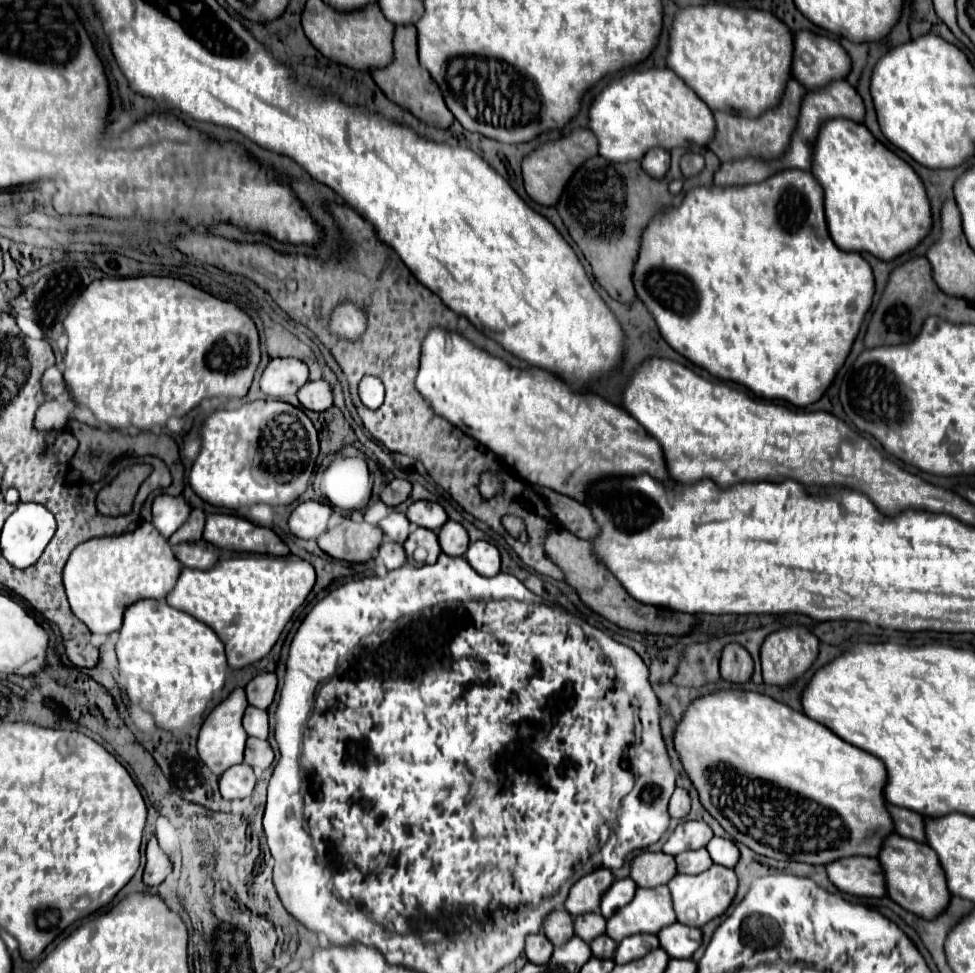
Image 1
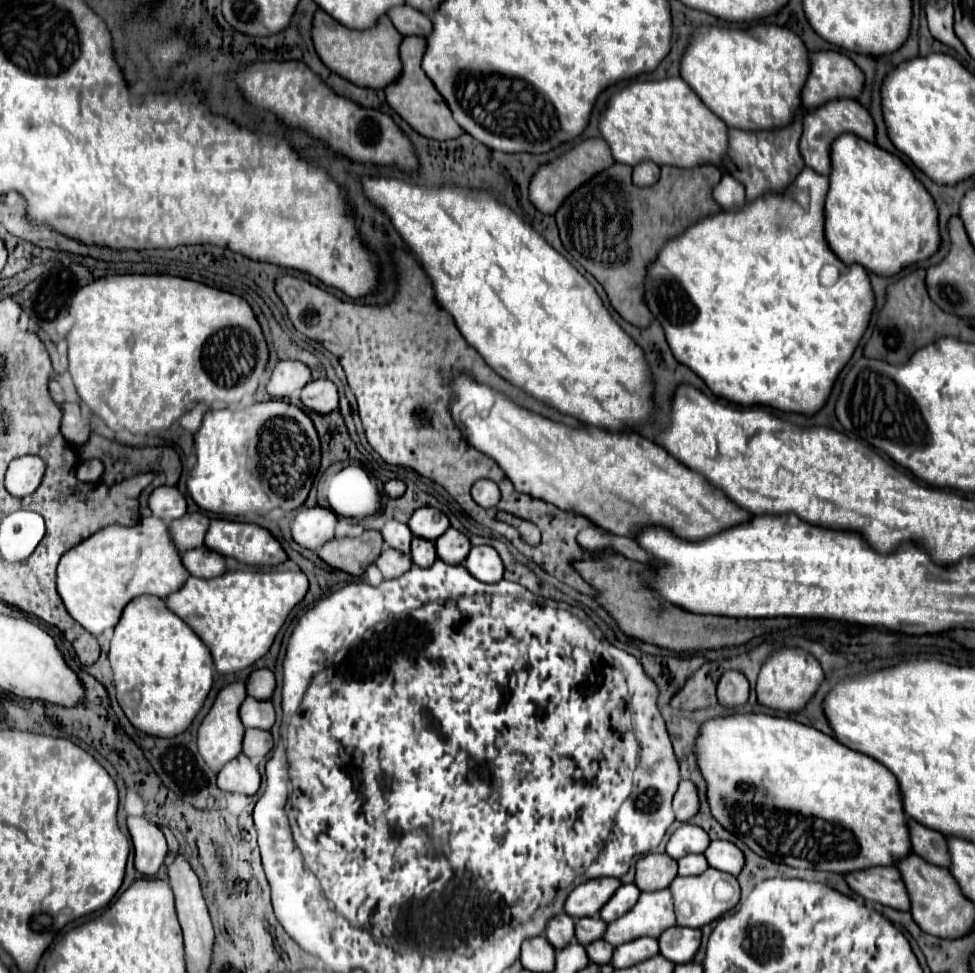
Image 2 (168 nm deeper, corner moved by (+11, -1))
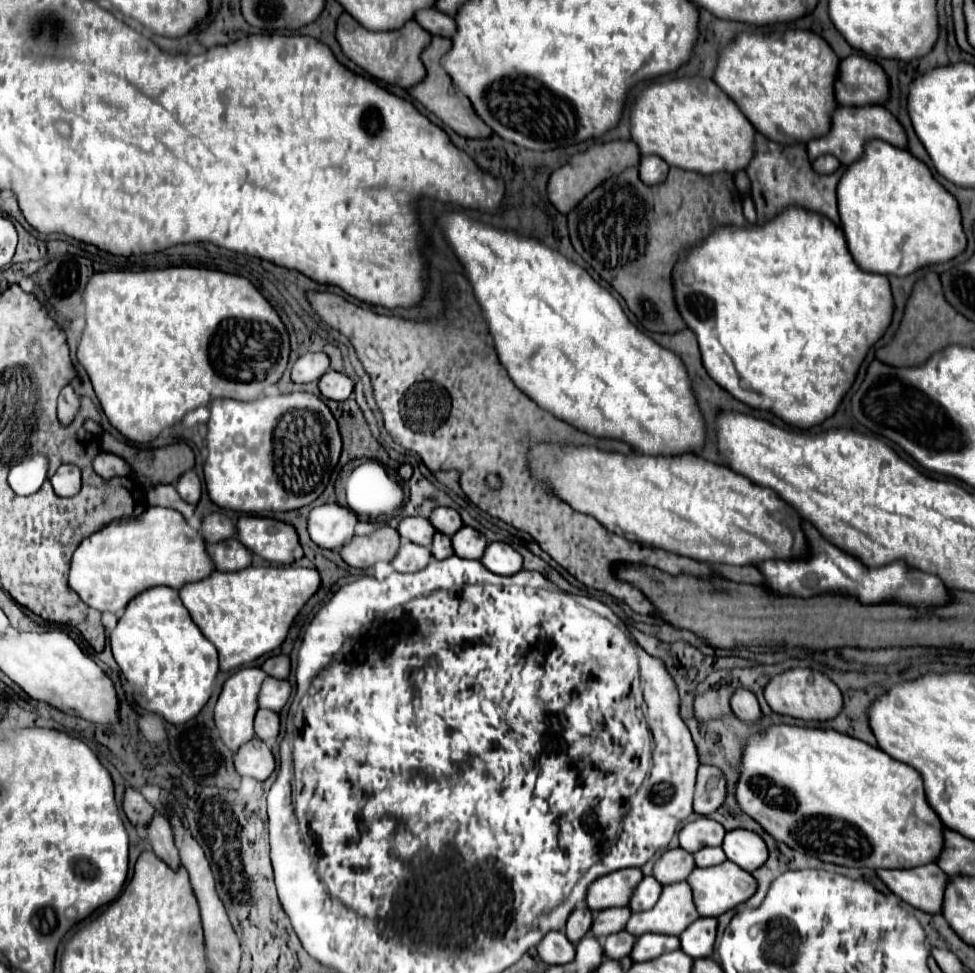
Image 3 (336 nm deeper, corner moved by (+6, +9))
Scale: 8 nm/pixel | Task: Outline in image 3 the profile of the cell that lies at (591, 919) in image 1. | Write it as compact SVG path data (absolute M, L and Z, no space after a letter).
M614 907L614 909L596 911L590 933L602 943L602 939L606 939L606 935L622 931L628 917L630 917L630 909L628 907Z

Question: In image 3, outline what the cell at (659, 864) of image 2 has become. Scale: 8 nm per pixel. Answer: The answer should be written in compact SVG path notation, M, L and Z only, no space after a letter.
M676 847L676 849L664 851L656 859L652 875L654 879L658 879L658 883L668 885L668 883L684 881L692 869L694 869L694 857L688 851Z

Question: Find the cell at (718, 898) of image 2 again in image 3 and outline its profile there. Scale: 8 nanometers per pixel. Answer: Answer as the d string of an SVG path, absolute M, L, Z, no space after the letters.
M724 861L720 865L708 867L708 869L696 867L686 881L692 887L694 905L696 905L696 911L700 917L718 917L718 915L726 913L728 909L734 909L736 905L750 899L756 891L756 879L750 873L746 873L744 869L740 869L738 865L734 865L732 861Z

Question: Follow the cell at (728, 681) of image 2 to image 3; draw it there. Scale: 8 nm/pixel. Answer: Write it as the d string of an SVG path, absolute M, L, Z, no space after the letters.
M736 689L730 699L730 707L746 723L760 719L760 715L762 715L758 701L756 701L756 695L748 689Z

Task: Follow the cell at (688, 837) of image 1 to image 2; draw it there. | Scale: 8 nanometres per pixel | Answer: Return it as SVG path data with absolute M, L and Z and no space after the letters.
M683 823L667 843L667 855L673 859L681 859L689 853L705 853L711 839L709 835L691 823Z

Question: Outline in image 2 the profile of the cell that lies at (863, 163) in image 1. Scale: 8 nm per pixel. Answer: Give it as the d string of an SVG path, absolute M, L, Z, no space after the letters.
M845 133L833 143L831 159L833 171L825 201L825 237L845 265L859 263L875 275L891 277L939 251L937 205L897 155Z

